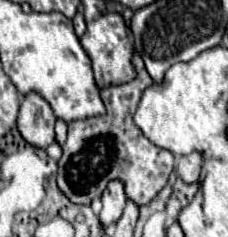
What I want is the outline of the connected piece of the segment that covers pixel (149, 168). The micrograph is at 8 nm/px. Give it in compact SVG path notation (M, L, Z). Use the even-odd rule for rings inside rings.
M134 53L132 63L138 73L136 79L100 91L100 97L106 105L106 115L88 121L68 123L68 139L62 147L62 157L58 161L56 181L60 191L76 205L90 205L94 199L102 197L106 185L112 179L120 179L124 183L126 197L142 207L156 197L156 193L166 185L174 169L174 155L150 143L132 121L144 89L154 83L138 53Z

